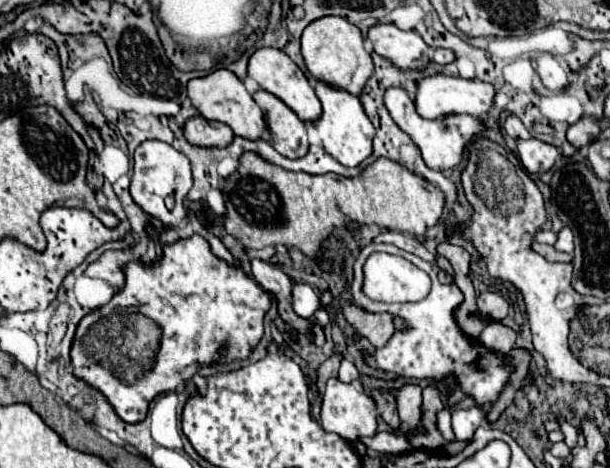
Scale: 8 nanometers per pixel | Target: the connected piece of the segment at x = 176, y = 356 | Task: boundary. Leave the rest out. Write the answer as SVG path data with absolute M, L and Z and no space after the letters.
M200 235L180 239L174 245L164 245L162 259L154 265L158 265L158 273L154 273L154 277L162 281L162 297L154 297L154 301L146 301L146 305L138 305L138 309L120 309L120 313L140 311L162 327L156 365L144 375L144 379L134 385L124 385L110 371L102 369L82 353L82 337L94 321L114 313L110 305L104 305L102 309L86 315L78 323L74 341L70 345L74 377L98 389L108 399L116 415L126 423L144 421L148 405L156 395L180 391L198 373L200 367L246 359L264 335L264 315L274 299L254 279L250 279L240 265L230 267L218 259L210 251L208 241Z

